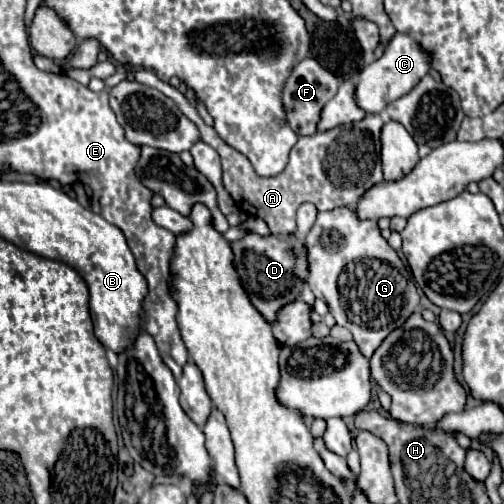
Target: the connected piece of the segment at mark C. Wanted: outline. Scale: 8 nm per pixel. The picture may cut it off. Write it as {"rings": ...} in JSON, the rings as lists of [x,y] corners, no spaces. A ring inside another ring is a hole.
{"rings":[[[396,33],[388,43],[386,51],[380,59],[372,61],[360,73],[360,81],[356,85],[356,101],[366,113],[380,113],[386,109],[388,103],[404,97],[426,73],[430,71],[430,55],[410,37],[404,33]]]}

